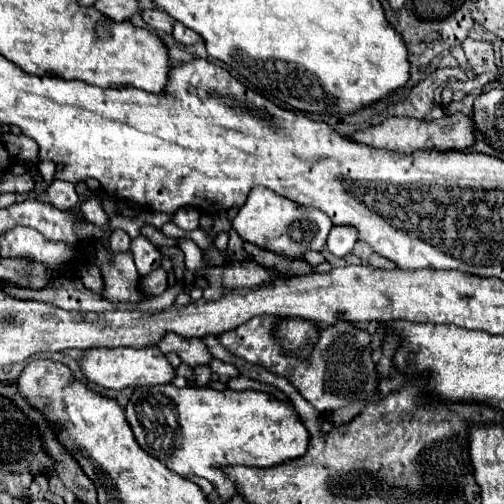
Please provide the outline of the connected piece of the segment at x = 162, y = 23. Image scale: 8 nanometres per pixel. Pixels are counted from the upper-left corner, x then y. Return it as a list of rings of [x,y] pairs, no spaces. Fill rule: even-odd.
[[[160,8],[144,10],[144,12],[142,12],[142,18],[144,18],[144,22],[146,22],[146,24],[148,24],[152,30],[166,32],[166,34],[170,34],[170,32],[172,32],[174,18],[172,18],[170,14],[166,14],[164,10],[160,10]]]

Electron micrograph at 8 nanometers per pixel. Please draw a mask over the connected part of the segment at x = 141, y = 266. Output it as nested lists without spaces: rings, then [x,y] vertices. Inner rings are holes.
[[[138,236],[132,240],[130,250],[134,254],[134,262],[136,268],[142,276],[146,276],[148,272],[152,272],[156,266],[160,266],[160,258],[162,255],[158,252],[158,248],[146,238],[146,236]]]

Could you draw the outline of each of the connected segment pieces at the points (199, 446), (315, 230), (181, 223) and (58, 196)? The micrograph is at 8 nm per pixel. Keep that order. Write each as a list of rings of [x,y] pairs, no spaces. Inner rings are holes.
[[[162,384],[154,388],[136,388],[126,406],[126,420],[134,432],[136,442],[152,458],[160,460],[166,468],[170,468],[180,476],[202,476],[210,480],[218,488],[222,498],[230,498],[232,494],[236,494],[236,490],[220,466],[236,466],[236,464],[256,466],[256,468],[278,466],[282,462],[304,456],[310,442],[308,430],[302,424],[294,406],[260,390],[234,392],[228,388],[212,390],[200,386],[176,388],[172,384]]]
[[[252,188],[246,204],[238,210],[236,218],[232,220],[232,226],[244,242],[252,242],[288,260],[302,260],[306,250],[322,250],[326,246],[326,236],[332,228],[332,222],[320,210],[302,208],[300,204],[278,196],[268,188]]]
[[[192,206],[188,208],[180,208],[174,216],[172,216],[172,222],[182,228],[182,230],[196,230],[198,228],[198,220],[200,220],[200,212]]]
[[[54,180],[48,186],[46,194],[50,198],[50,204],[54,208],[58,208],[58,210],[64,210],[64,212],[74,210],[78,206],[78,202],[80,202],[80,198],[78,198],[78,194],[74,190],[74,184],[64,182],[64,180]]]

